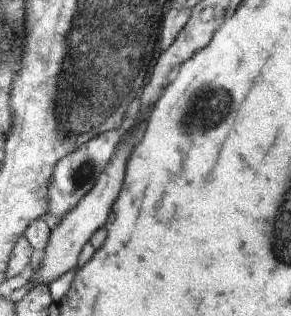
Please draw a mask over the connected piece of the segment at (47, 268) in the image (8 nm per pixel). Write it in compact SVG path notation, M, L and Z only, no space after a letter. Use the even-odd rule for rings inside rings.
M137 116L134 124L130 124L127 128L122 142L116 149L116 154L112 156L112 160L106 167L105 172L101 174L96 186L77 203L77 206L71 212L68 212L65 218L58 221L56 228L50 230L50 237L43 257L39 263L31 265L26 273L28 283L25 289L39 287L40 285L48 286L51 282L55 282L59 276L63 276L69 270L73 270L77 266L77 258L81 254L81 248L89 242L89 238L93 236L95 230L99 230L101 226L105 226L105 222L108 222L113 204L119 198L120 191L123 190L124 176L127 174L127 162L130 152L140 141L139 123L140 119Z

